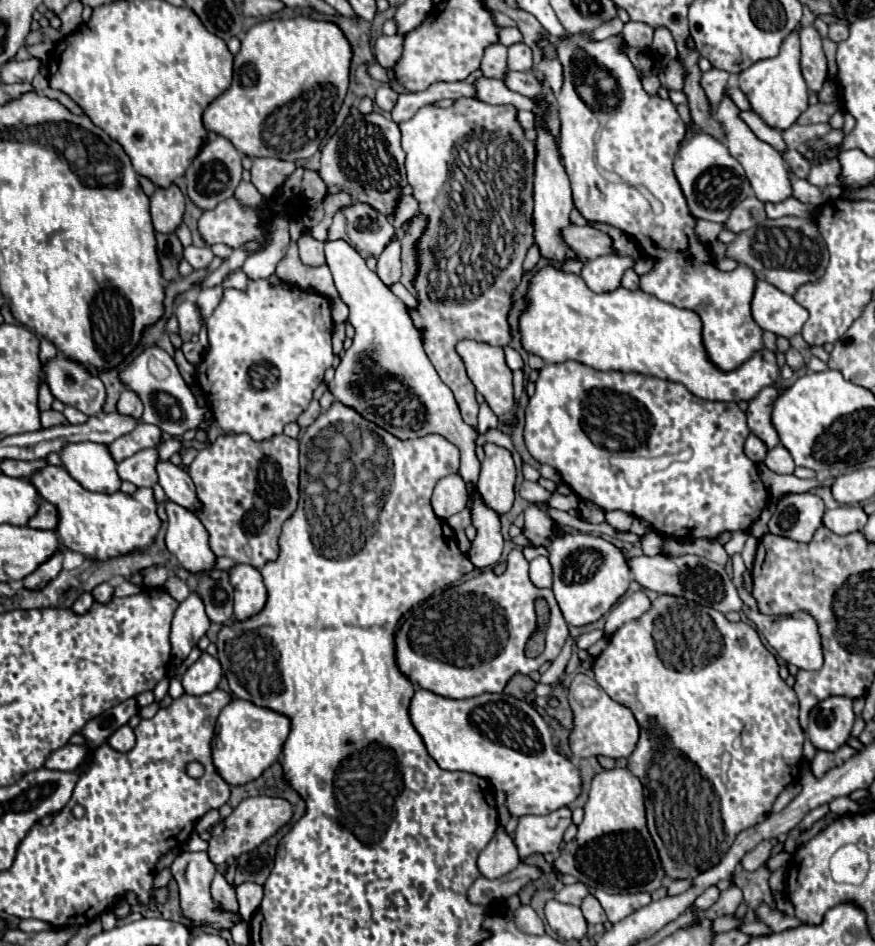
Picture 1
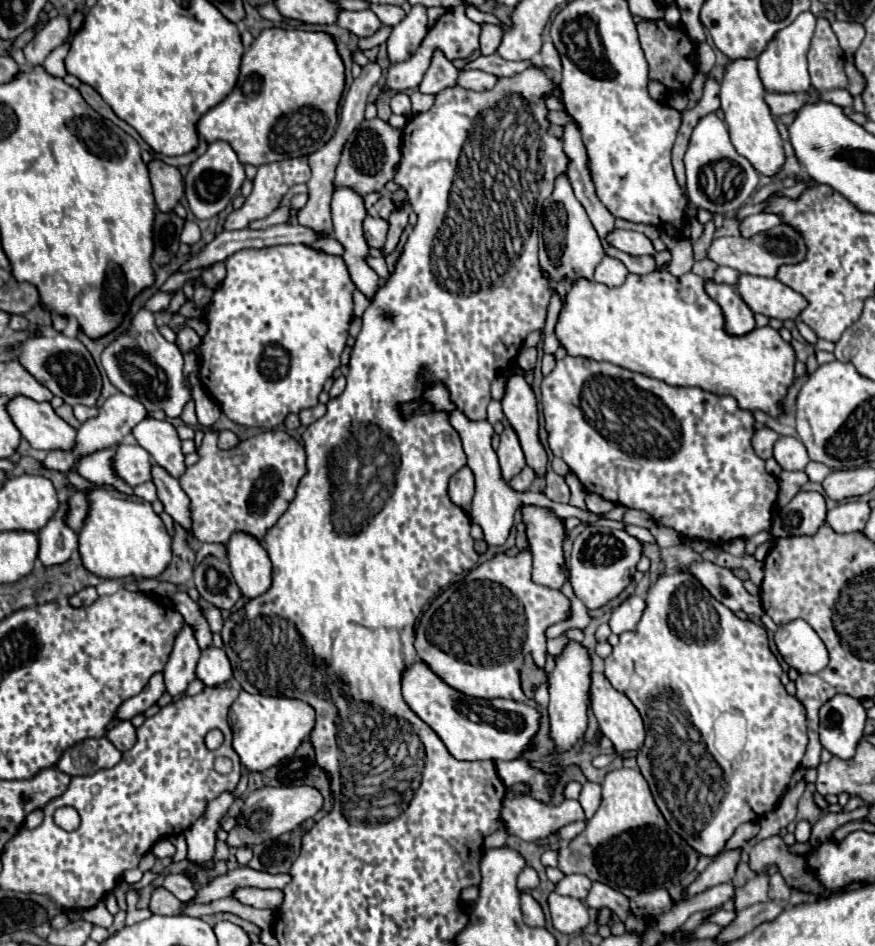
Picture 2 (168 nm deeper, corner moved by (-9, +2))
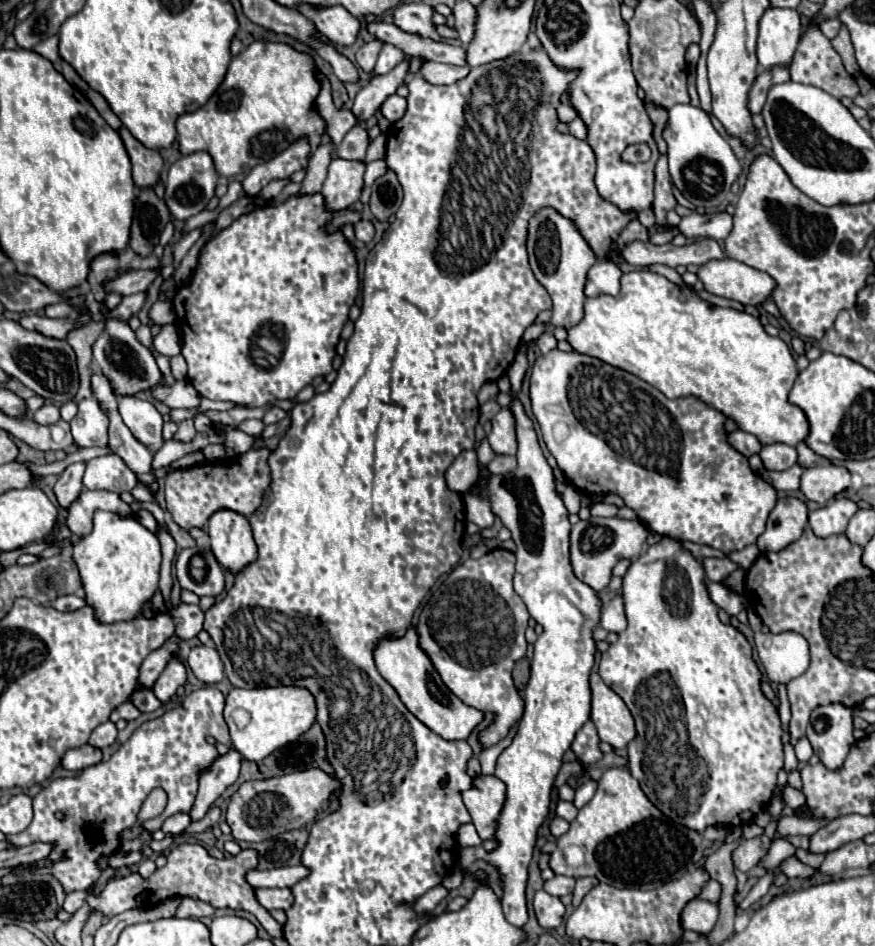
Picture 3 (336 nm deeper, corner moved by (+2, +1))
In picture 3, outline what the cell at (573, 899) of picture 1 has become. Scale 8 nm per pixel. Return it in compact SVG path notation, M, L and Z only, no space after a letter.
M555 875L553 879L545 881L545 891L549 895L555 895L555 897L563 897L563 895L569 895L575 887L575 879L573 877L565 877L565 875Z

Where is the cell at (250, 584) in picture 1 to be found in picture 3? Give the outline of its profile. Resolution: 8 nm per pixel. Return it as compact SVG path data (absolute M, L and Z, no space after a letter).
M219 509L209 517L207 533L211 537L211 549L223 569L237 573L247 561L255 561L255 541L245 515Z

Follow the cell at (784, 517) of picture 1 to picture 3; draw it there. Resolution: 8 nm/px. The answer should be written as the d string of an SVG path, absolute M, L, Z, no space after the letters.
M795 497L779 499L775 509L769 513L765 533L757 539L757 547L763 553L767 553L767 551L781 551L787 545L795 543L803 533L807 513L809 511L803 501Z

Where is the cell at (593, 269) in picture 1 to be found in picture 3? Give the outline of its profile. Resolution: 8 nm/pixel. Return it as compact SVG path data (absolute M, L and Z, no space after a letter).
M597 261L589 275L587 275L587 283L585 283L585 295L587 297L597 297L597 295L617 295L621 285L621 269L613 263L613 261Z

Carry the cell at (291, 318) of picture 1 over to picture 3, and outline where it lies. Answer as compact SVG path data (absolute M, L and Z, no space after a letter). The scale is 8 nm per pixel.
M297 193L297 195L291 195L287 201L283 201L281 205L263 205L259 209L253 209L251 213L243 213L229 227L221 229L217 237L213 237L209 243L203 245L195 271L193 271L193 277L189 279L187 285L179 287L173 295L173 309L177 315L175 325L177 325L177 329L181 329L181 339L183 339L181 355L185 357L185 361L189 365L187 379L201 397L207 397L211 401L233 401L233 403L241 403L247 407L263 407L277 399L295 397L315 377L323 377L333 369L331 363L335 357L335 347L339 343L339 333L341 333L343 325L347 323L349 309L355 303L355 297L360 291L355 249L345 239L341 229L327 233L327 225L333 219L333 215L335 215L335 211L329 211L325 207L325 197L321 193L313 193L313 195Z

